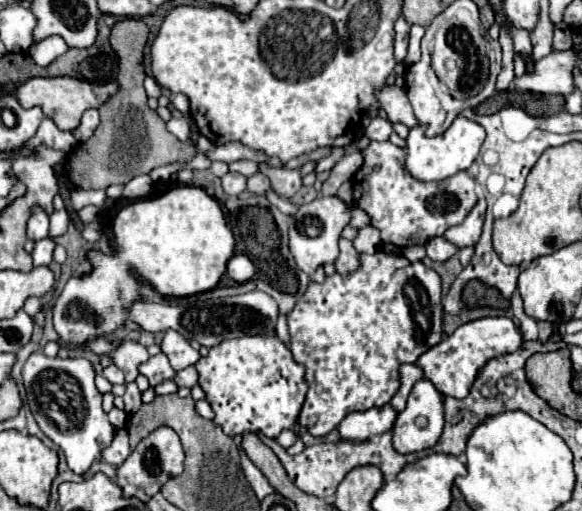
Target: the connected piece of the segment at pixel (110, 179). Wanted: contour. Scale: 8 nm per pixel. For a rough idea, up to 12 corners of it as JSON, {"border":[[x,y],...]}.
{"border":[[117,21],[121,89],[67,159],[75,187],[125,185],[187,163],[193,145],[147,105],[149,27]]}

